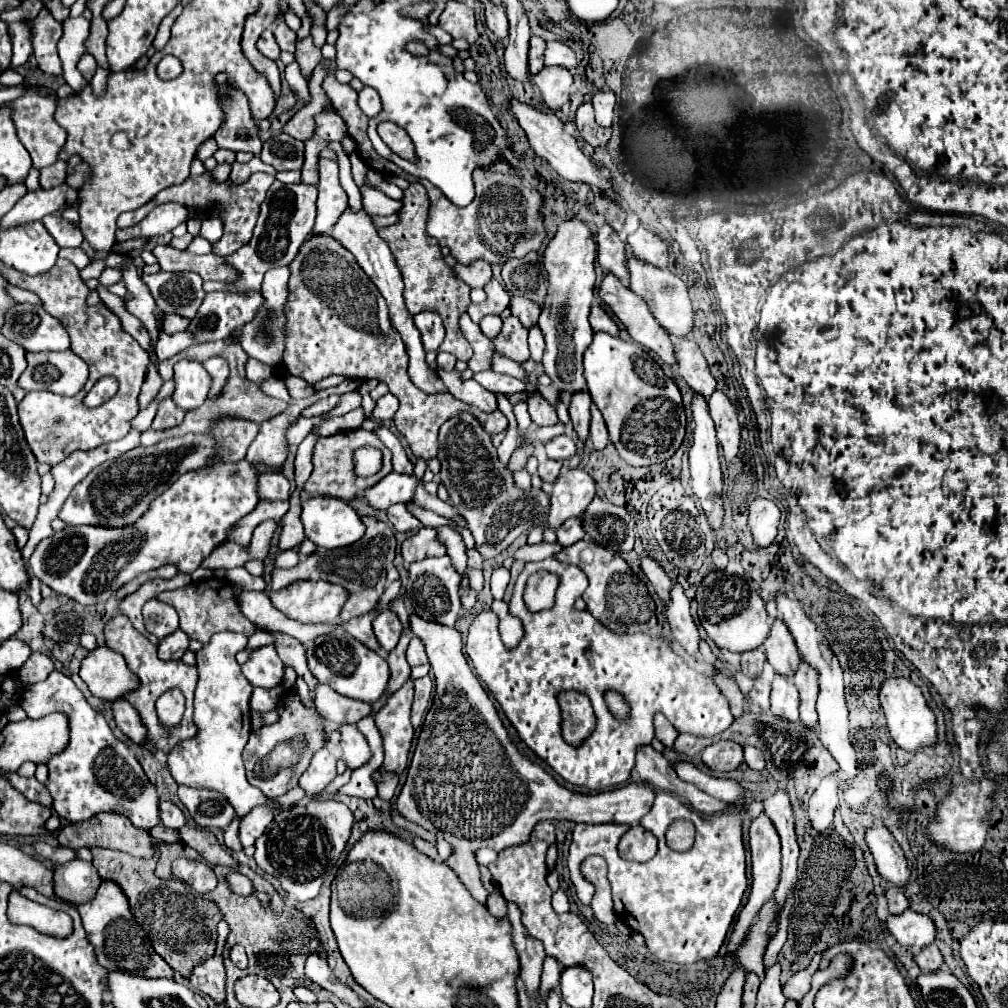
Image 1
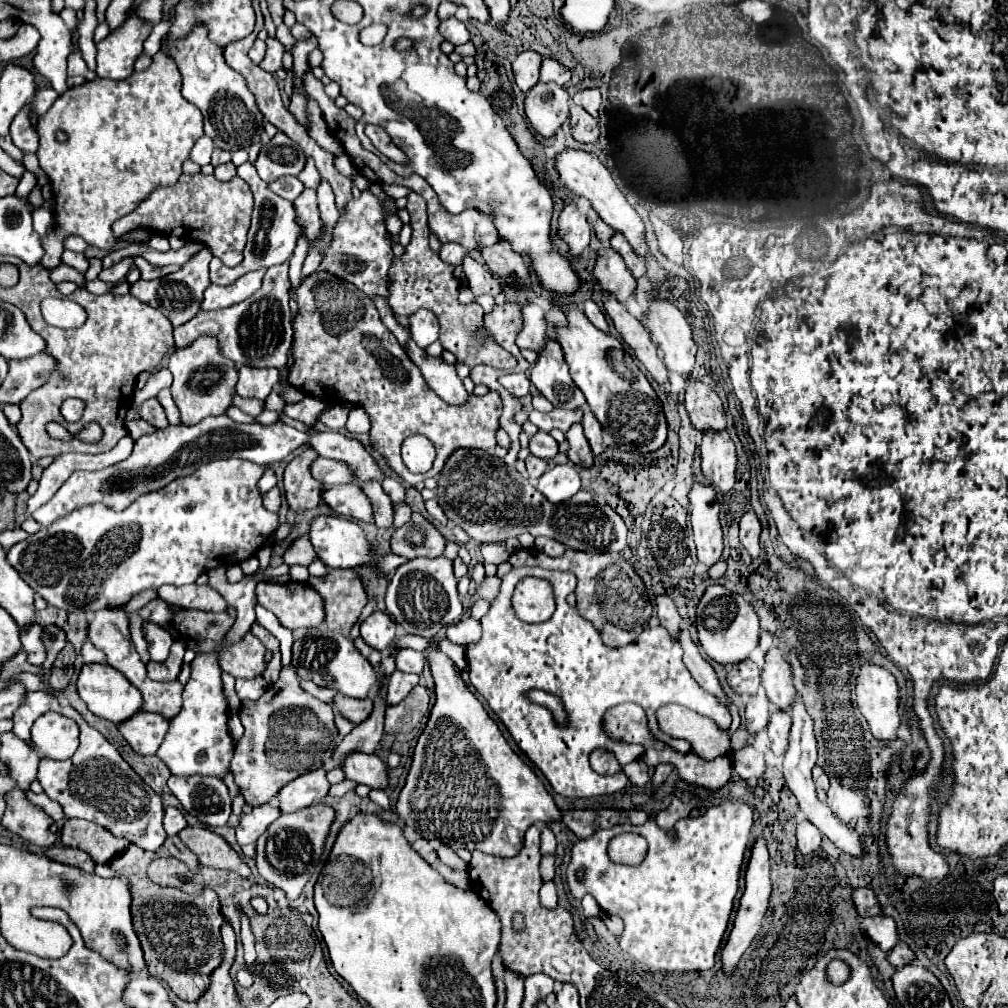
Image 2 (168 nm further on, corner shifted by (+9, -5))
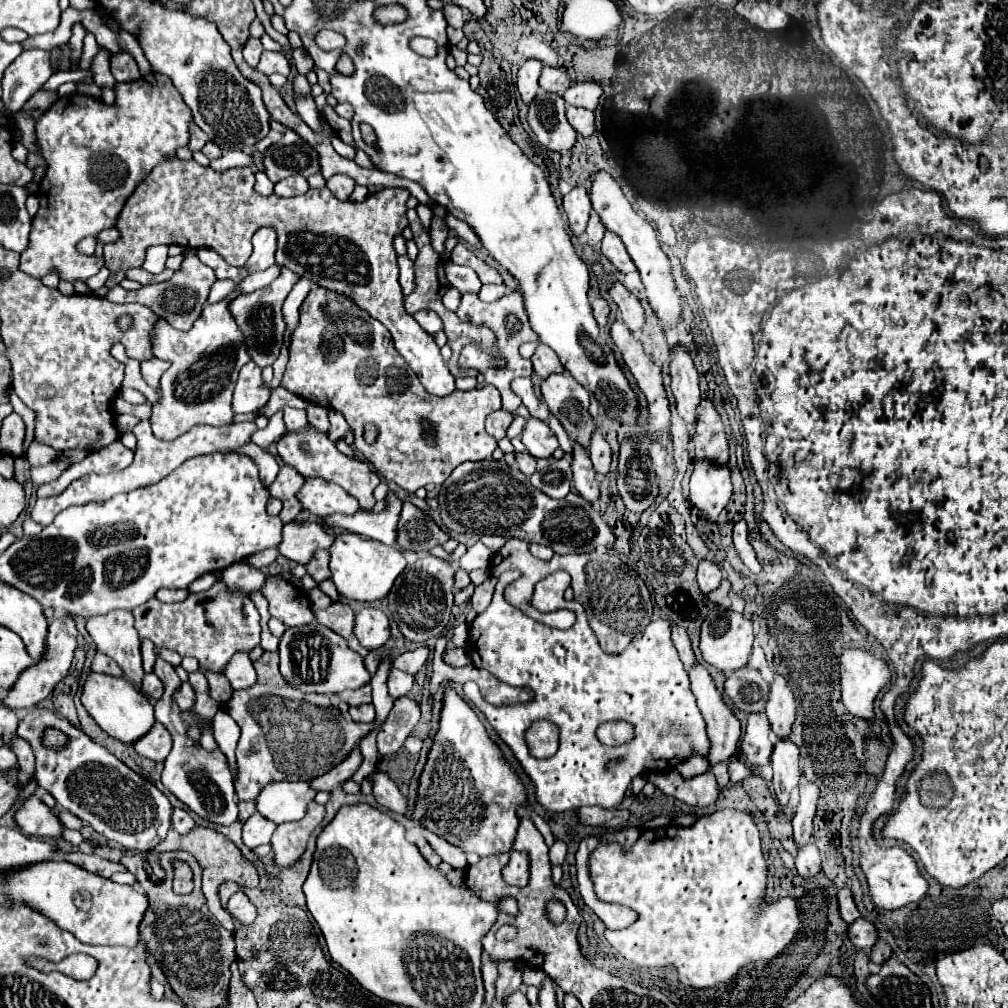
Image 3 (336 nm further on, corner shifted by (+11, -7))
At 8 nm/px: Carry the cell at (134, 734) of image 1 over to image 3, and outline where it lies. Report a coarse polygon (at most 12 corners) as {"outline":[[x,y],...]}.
{"outline":[[155,725],[133,749],[141,757],[163,761],[171,751],[171,735]]}

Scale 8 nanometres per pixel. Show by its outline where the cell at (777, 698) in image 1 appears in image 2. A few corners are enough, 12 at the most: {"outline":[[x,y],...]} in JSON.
{"outline":[[775,709],[767,725],[775,755],[787,751],[791,715]]}

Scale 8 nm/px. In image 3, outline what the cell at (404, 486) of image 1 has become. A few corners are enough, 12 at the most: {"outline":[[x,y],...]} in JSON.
{"outline":[[305,479],[297,497],[317,517],[353,515],[357,499],[325,479]]}

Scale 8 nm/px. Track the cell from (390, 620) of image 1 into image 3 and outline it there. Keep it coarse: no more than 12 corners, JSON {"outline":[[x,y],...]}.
{"outline":[[379,609],[355,615],[355,637],[367,649],[391,637],[387,615]]}

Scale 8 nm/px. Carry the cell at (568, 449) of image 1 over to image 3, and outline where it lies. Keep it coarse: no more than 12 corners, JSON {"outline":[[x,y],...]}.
{"outline":[[533,419],[521,441],[537,459],[559,447],[547,423]]}

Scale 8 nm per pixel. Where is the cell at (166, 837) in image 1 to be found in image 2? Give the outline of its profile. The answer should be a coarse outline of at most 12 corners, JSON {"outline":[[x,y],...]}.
{"outline":[[129,845],[111,869],[131,883],[147,971],[197,1001],[223,961],[217,893],[147,877],[155,853]]}

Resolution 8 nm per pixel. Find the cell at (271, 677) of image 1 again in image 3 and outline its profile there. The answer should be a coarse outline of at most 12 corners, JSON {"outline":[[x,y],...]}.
{"outline":[[209,591],[133,617],[139,637],[223,673],[261,641],[245,595]]}

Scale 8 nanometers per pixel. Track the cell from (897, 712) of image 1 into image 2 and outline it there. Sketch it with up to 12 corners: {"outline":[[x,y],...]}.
{"outline":[[865,663],[857,707],[877,739],[899,727],[899,687],[881,665]]}

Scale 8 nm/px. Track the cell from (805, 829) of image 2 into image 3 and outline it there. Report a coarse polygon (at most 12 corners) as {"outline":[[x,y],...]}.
{"outline":[[813,839],[795,857],[797,873],[821,871],[821,853]]}

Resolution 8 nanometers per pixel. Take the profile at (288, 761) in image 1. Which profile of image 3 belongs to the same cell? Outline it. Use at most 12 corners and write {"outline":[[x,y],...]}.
{"outline":[[277,653],[225,711],[241,727],[235,793],[311,781],[349,755],[393,707],[383,657],[376,717],[347,721],[327,695],[293,689]]}

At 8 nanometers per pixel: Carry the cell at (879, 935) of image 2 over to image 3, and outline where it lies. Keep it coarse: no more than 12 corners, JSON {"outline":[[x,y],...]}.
{"outline":[[863,917],[849,925],[857,949],[871,949],[877,927]]}

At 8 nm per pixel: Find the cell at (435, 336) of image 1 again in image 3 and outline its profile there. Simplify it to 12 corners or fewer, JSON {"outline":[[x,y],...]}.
{"outline":[[433,311],[413,313],[429,335],[443,329],[439,315]]}

